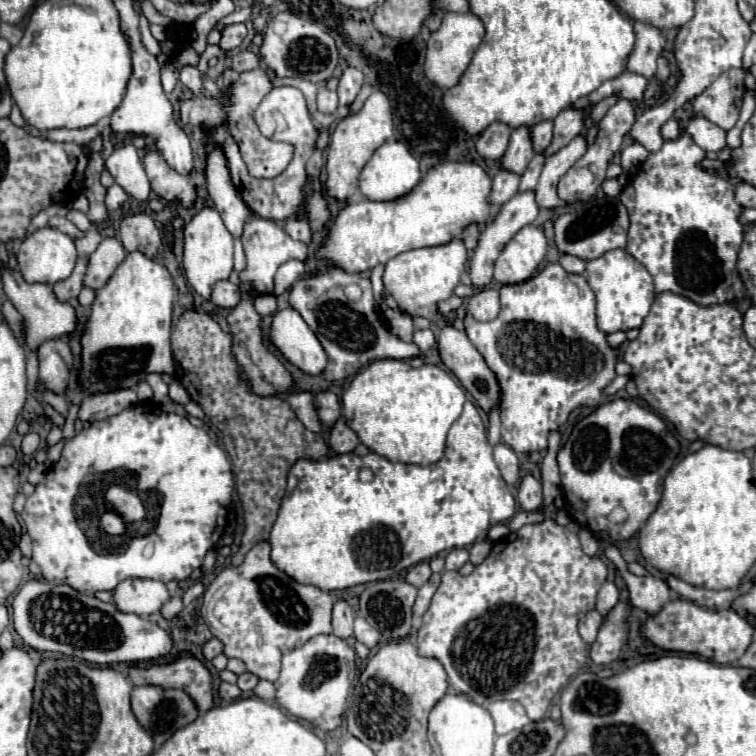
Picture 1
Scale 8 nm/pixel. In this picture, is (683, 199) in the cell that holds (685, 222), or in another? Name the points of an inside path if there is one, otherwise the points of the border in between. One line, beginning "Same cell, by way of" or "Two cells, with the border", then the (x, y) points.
Same cell, by way of (690, 208)

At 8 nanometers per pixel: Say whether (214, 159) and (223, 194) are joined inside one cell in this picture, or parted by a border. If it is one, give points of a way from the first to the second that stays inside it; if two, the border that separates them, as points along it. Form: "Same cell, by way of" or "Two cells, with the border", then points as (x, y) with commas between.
Same cell, by way of (218, 177)

